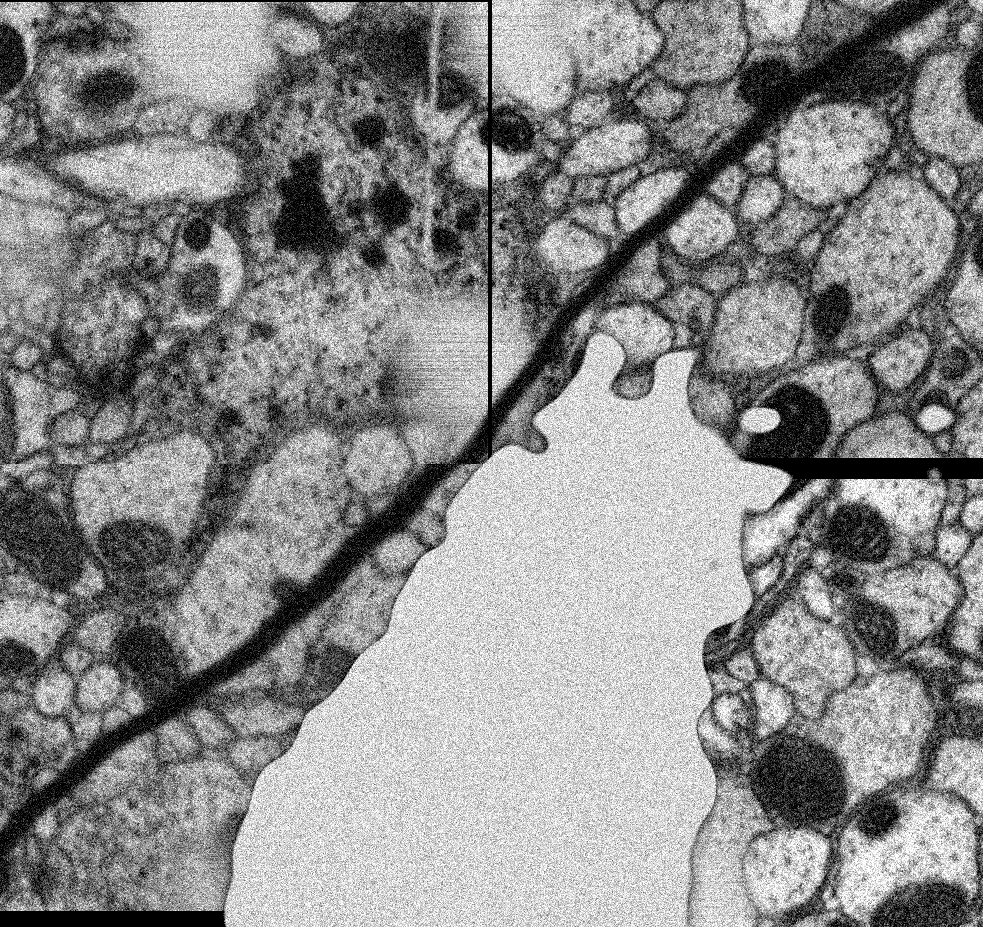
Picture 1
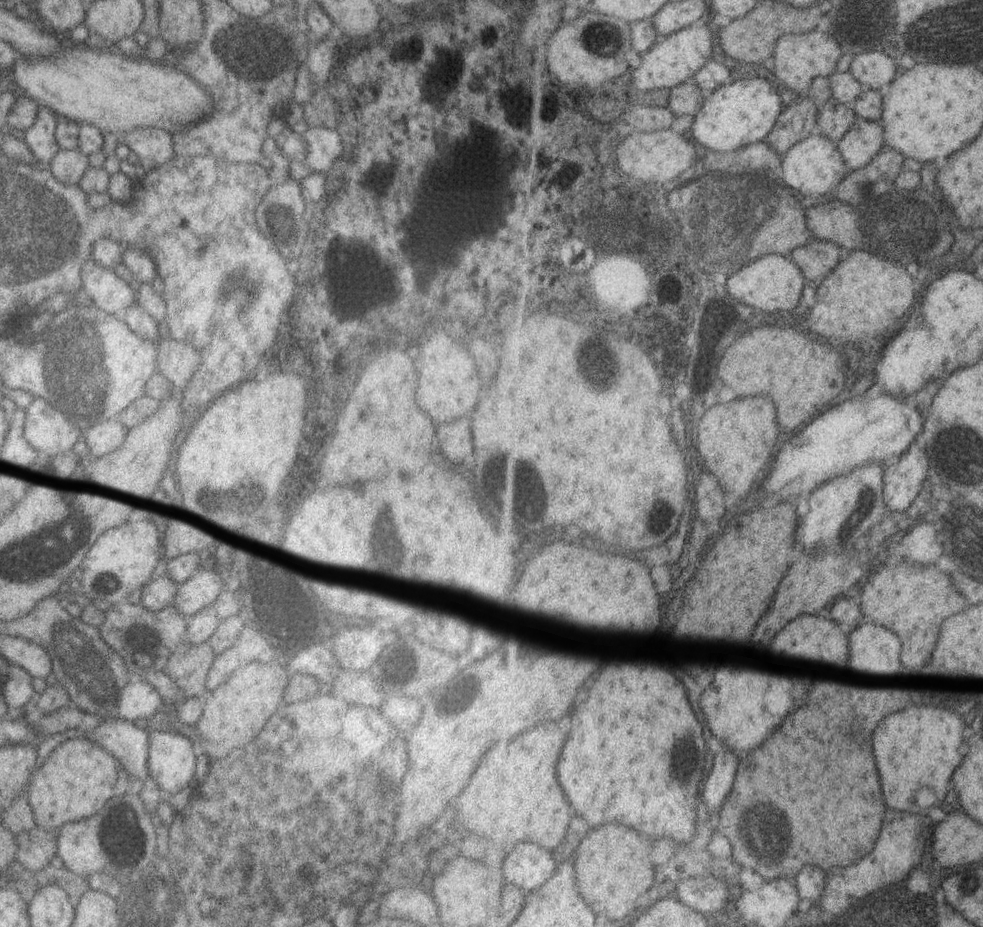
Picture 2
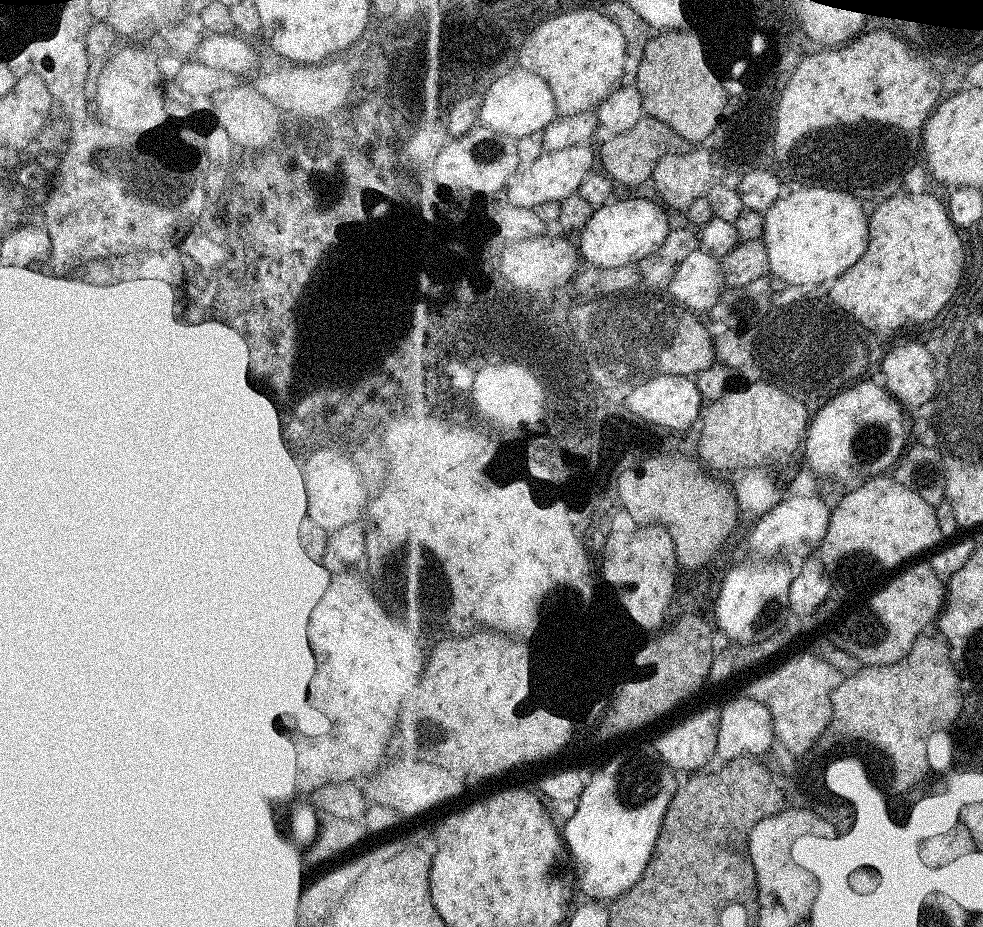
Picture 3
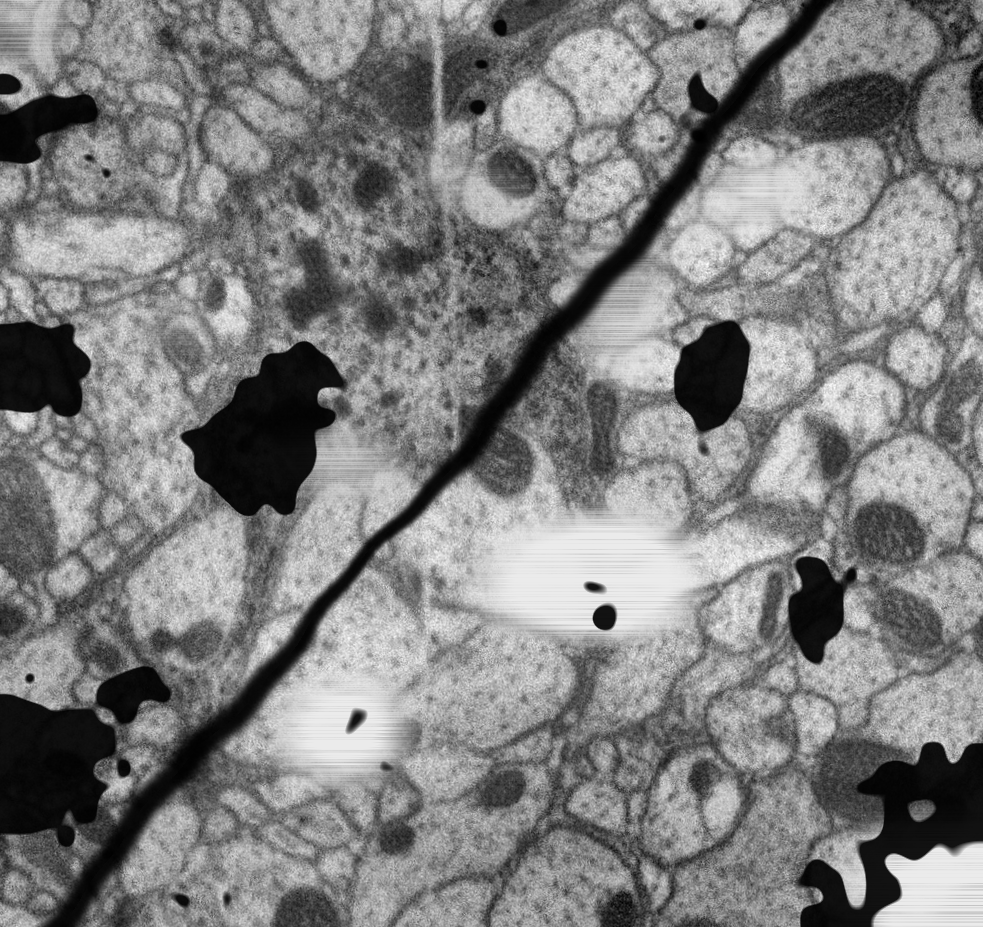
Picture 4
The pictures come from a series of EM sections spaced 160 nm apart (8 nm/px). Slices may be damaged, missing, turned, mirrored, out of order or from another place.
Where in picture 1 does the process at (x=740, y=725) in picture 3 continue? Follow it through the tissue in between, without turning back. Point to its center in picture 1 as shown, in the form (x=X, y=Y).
(x=776, y=708)

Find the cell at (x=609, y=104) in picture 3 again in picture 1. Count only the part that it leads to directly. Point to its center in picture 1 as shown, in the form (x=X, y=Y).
(x=662, y=101)

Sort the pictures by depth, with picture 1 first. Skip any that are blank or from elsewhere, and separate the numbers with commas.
1, 4, 2, 3

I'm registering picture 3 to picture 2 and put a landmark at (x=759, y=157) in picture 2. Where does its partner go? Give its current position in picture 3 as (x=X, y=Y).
(x=653, y=276)

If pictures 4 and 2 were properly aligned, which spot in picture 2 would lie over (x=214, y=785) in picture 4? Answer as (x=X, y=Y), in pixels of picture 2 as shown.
(x=310, y=643)

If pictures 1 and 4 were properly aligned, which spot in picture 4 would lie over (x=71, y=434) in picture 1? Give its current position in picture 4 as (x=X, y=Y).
(x=115, y=518)

